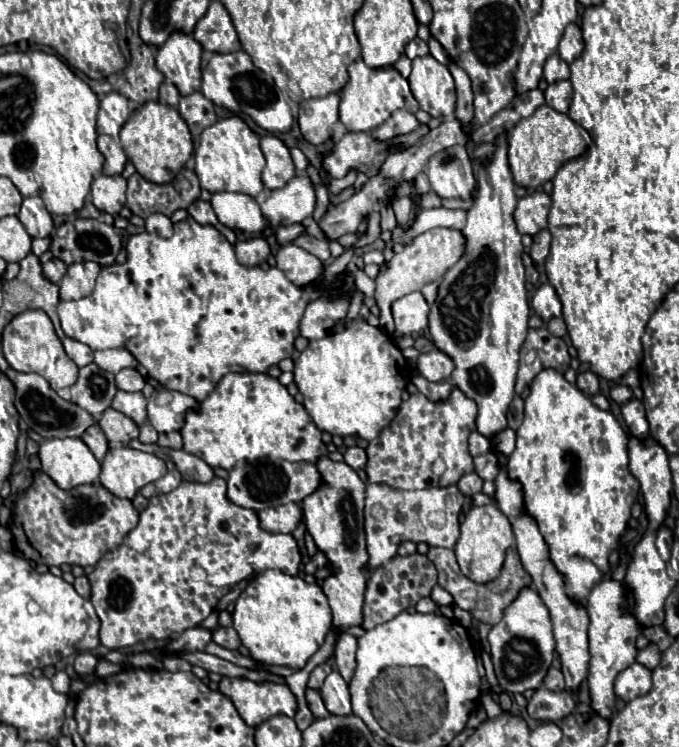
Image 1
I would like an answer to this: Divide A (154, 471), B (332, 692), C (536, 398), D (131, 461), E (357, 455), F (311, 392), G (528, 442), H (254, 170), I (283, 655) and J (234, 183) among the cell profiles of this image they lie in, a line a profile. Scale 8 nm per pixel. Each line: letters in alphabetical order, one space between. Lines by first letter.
A D
B
C G
E
F
H J
I

